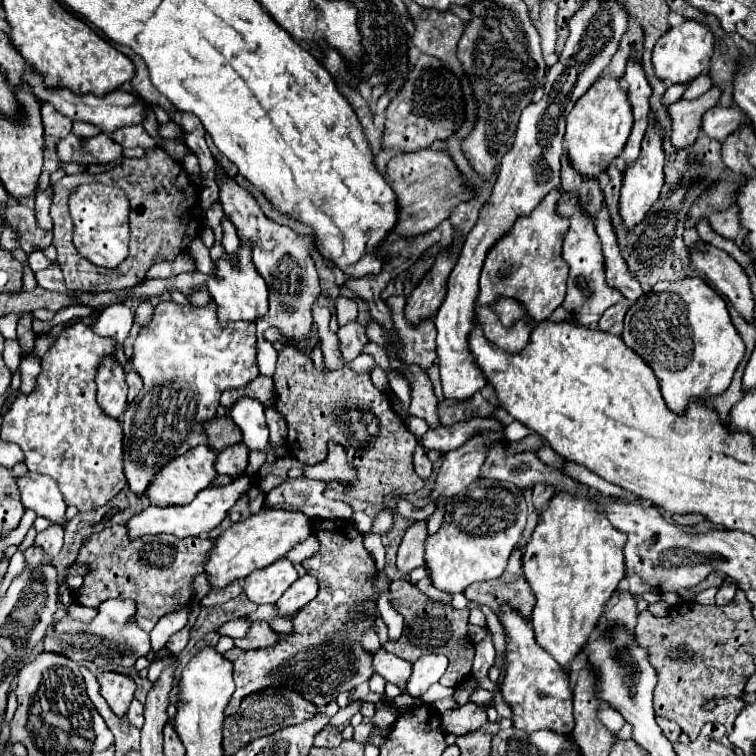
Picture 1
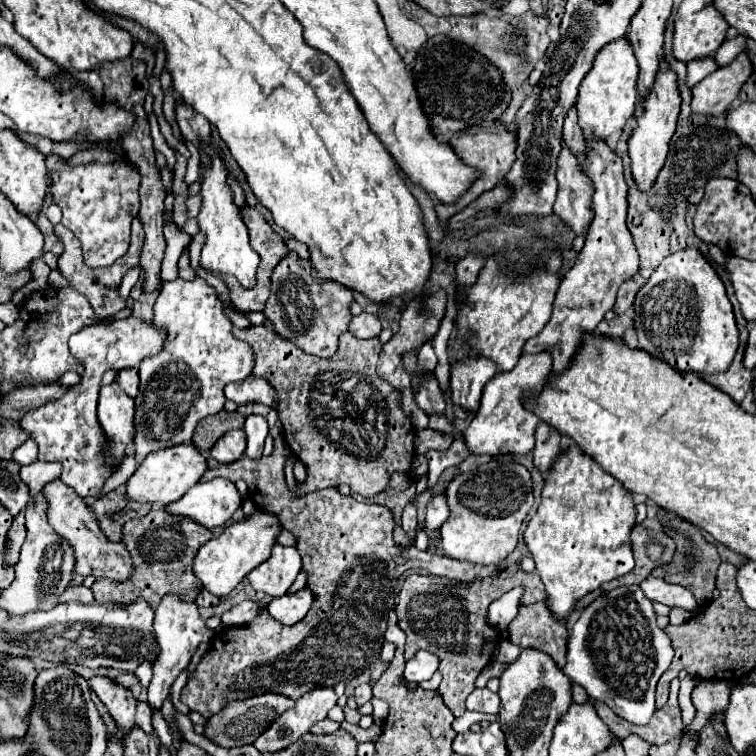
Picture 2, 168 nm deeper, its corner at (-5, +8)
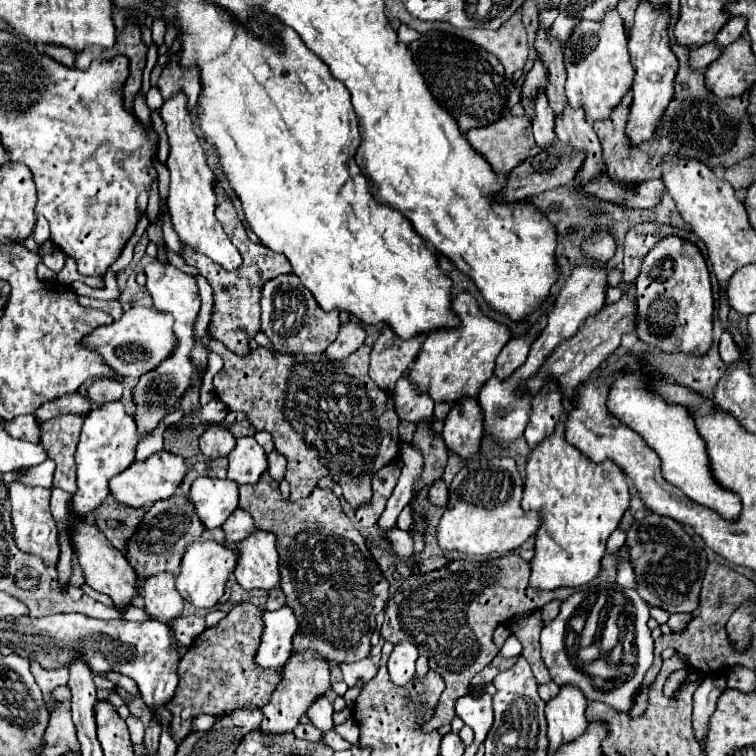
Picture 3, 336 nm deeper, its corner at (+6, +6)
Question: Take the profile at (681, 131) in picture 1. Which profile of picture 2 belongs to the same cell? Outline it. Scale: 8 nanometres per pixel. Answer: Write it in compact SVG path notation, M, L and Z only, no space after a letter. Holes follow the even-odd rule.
M740 53L730 65L710 73L692 87L694 115L722 115L738 97L740 87L752 75L752 63L746 53Z

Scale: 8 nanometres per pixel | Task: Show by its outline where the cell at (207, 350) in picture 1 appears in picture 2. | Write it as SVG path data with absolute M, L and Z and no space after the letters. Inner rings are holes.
M200 277L194 281L164 281L160 287L160 295L154 305L152 325L156 329L164 329L166 341L158 355L152 355L140 365L140 391L136 395L136 413L134 413L134 445L136 445L136 463L140 465L144 457L158 449L168 449L180 443L190 443L194 429L200 419L208 415L216 415L222 411L226 401L224 387L232 381L244 381L252 375L254 369L254 351L246 341L240 341L232 335L234 323L224 313L218 295L208 283Z

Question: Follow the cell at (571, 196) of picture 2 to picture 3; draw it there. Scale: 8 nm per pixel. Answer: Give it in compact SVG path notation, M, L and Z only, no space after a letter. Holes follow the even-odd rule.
M539 91L535 95L535 117L533 117L533 133L535 133L535 141L537 143L555 143L555 135L553 135L553 109L549 107L547 95L545 91Z

